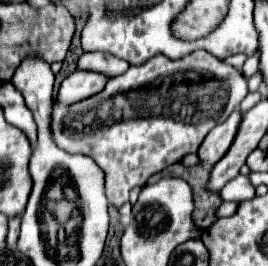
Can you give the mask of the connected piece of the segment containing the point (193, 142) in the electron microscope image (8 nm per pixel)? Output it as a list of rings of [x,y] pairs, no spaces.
[[[195,50],[181,60],[155,56],[141,66],[129,66],[121,76],[109,78],[107,86],[73,106],[53,106],[53,140],[67,152],[81,152],[91,156],[105,172],[105,196],[113,208],[121,208],[129,200],[133,186],[145,186],[147,178],[161,172],[169,164],[179,162],[185,154],[197,152],[205,134],[223,122],[247,96],[247,82],[241,70],[221,62],[205,50]]]

